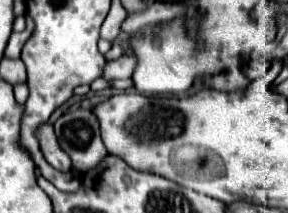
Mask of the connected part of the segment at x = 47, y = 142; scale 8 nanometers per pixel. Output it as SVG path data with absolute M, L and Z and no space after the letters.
M47 124L45 128L41 128L39 140L41 140L41 150L43 150L43 154L45 154L45 160L47 160L53 168L57 168L57 170L61 170L61 172L69 172L69 170L73 168L71 158L69 158L69 154L59 146L57 136L55 136L51 124Z

